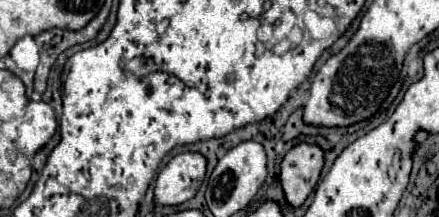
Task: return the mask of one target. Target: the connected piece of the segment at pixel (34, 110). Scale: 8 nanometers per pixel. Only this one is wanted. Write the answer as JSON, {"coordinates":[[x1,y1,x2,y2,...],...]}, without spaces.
{"coordinates":[[30,101,26,105,26,119,20,127,18,149,26,155,34,155,42,145,50,141,50,137,56,133,56,127,58,121,54,109,44,101]]}

